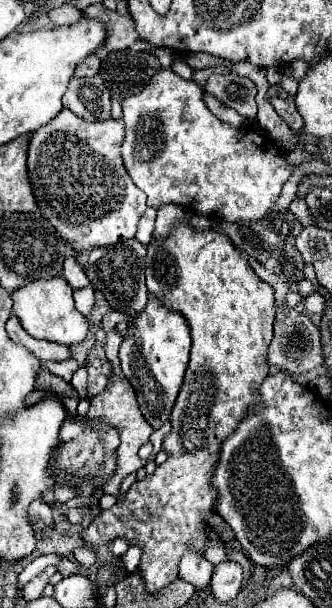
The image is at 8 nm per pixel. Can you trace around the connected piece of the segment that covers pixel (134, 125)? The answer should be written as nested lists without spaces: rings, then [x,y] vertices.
[[[160,70],[154,80],[138,94],[122,102],[126,136],[122,142],[124,166],[132,182],[146,192],[148,206],[160,208],[164,204],[188,206],[198,214],[218,216],[226,222],[260,220],[280,196],[284,182],[292,176],[294,168],[288,166],[284,152],[270,142],[268,136],[256,130],[234,128],[218,120],[202,100],[202,88],[188,82],[172,70]]]

